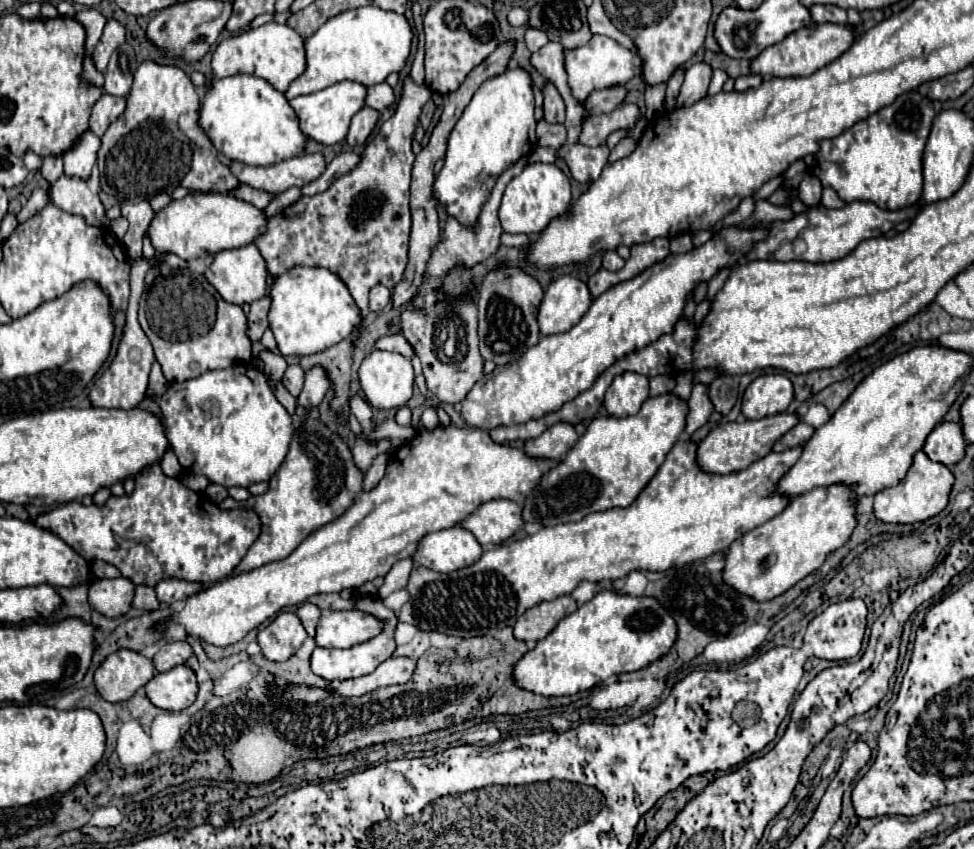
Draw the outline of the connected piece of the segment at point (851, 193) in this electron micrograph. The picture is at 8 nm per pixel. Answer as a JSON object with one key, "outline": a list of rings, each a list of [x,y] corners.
{"outline":[[[916,90],[906,92],[898,96],[890,106],[878,110],[866,120],[856,122],[844,134],[830,138],[830,140],[822,140],[818,156],[816,156],[814,174],[820,178],[822,186],[834,188],[836,194],[844,202],[866,200],[886,210],[898,210],[898,208],[912,206],[922,196],[922,154],[924,154],[924,146],[926,146],[934,116],[936,116],[934,104],[928,98],[922,98]]]}

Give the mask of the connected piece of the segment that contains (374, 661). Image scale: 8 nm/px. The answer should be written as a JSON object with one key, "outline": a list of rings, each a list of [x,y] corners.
{"outline":[[[362,598],[356,602],[356,608],[358,610],[366,610],[370,614],[378,614],[378,618],[386,620],[386,626],[382,630],[382,634],[378,634],[376,638],[372,638],[370,642],[364,642],[364,644],[358,644],[358,646],[352,646],[348,650],[336,650],[336,648],[314,648],[312,656],[310,656],[310,666],[312,666],[312,672],[322,676],[324,680],[332,682],[332,680],[346,680],[346,678],[358,678],[358,676],[364,676],[364,674],[370,674],[376,670],[376,666],[380,662],[384,662],[386,658],[392,656],[394,648],[396,648],[396,642],[394,642],[394,628],[396,628],[396,622],[398,618],[394,616],[392,610],[388,610],[380,598]]]}

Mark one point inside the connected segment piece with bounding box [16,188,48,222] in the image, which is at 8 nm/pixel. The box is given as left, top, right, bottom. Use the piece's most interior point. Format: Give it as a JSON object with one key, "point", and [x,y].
{"point":[38,200]}

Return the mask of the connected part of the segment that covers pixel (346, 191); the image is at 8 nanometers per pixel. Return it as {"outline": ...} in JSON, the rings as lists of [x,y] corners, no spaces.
{"outline":[[[408,76],[404,80],[402,100],[396,108],[396,114],[386,120],[378,132],[378,136],[366,146],[362,152],[362,162],[342,178],[334,180],[332,186],[316,196],[302,196],[296,204],[288,206],[280,214],[268,220],[268,228],[264,234],[256,238],[256,246],[260,248],[268,272],[272,278],[288,272],[296,266],[320,266],[338,274],[342,282],[348,286],[352,298],[358,302],[362,316],[368,314],[368,290],[376,284],[384,284],[390,290],[402,280],[406,260],[408,260],[408,236],[410,236],[410,170],[414,162],[412,152],[412,136],[420,116],[422,106],[428,102],[430,90],[426,86],[418,86]]]}

